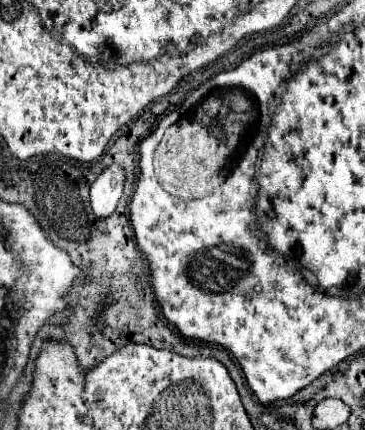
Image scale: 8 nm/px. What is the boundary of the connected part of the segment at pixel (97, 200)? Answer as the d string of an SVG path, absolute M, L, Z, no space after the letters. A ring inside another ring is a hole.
M121 164L107 166L91 184L91 208L97 218L107 218L115 212L125 186L125 168Z

